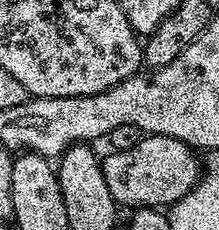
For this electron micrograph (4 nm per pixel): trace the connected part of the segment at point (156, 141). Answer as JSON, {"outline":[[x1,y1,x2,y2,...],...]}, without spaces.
{"outline":[[148,134,130,150,122,150,121,152,112,150,109,153,109,156,105,155,102,160,106,186,110,186,110,194,116,199,117,205,129,204,129,209,132,210,138,208,163,209,165,206,177,204,196,185,196,181,202,175,201,161,199,159,196,161,197,153,178,138]]}

